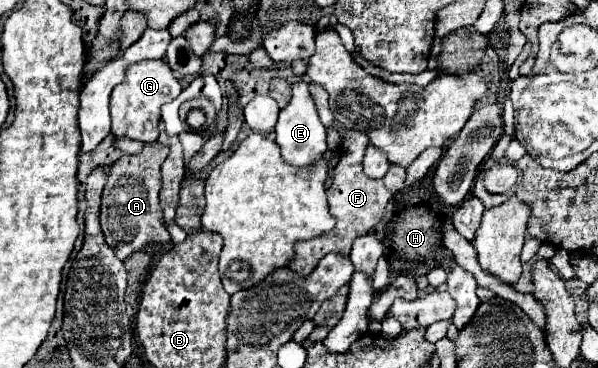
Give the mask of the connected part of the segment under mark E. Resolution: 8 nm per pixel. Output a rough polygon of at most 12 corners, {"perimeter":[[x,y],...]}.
{"perimeter":[[292,85],[280,111],[276,143],[282,159],[312,165],[326,151],[308,85]]}

